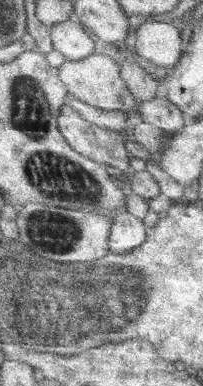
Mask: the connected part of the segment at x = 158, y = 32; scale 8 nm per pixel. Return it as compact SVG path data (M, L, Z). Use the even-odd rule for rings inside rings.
M159 20L144 22L136 27L136 56L147 58L152 64L171 71L185 57L186 44L182 42L180 30L172 24Z

